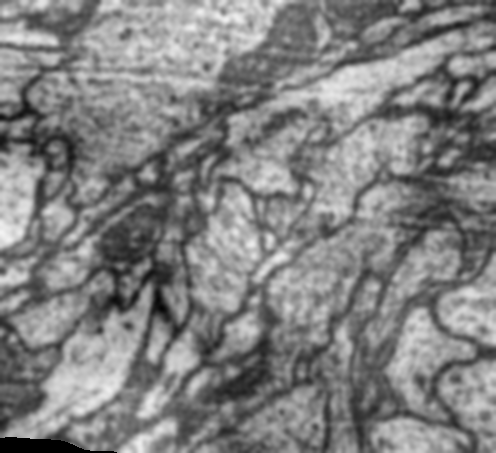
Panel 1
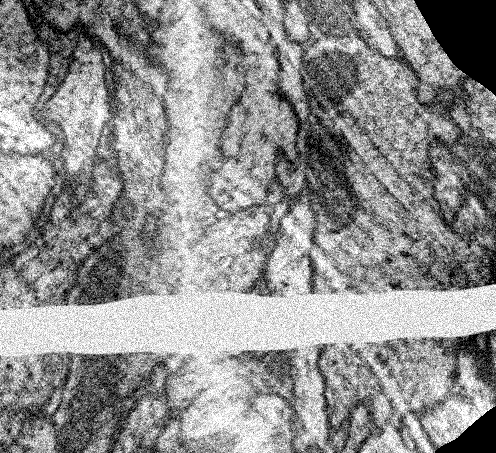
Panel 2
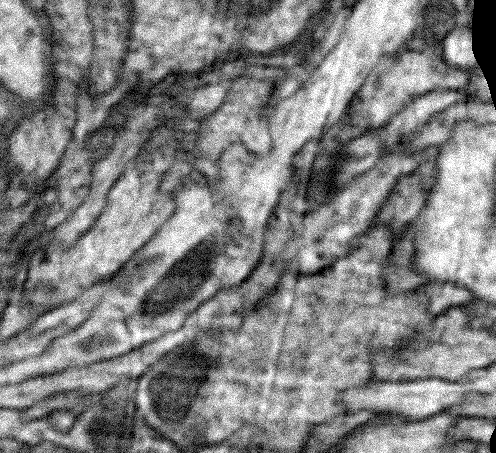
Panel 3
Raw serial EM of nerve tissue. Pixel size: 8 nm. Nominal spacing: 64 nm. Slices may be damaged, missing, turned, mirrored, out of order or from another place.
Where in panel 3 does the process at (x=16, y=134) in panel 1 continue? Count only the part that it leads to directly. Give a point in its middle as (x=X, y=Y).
(x=441, y=297)

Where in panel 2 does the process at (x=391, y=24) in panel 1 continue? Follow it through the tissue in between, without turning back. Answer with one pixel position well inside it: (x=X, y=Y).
(x=296, y=26)

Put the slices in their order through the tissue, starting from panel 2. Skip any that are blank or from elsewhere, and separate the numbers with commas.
2, 1, 3

